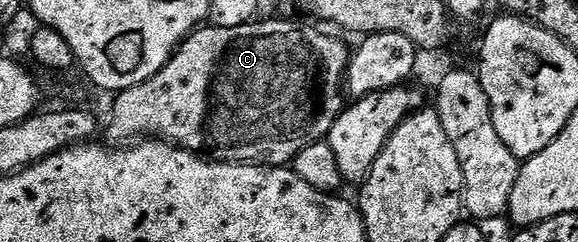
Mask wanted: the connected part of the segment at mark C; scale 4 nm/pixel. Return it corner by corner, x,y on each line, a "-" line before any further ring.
253,19
247,25
236,27
218,27
209,24
188,34
180,44
179,49
172,54
158,71
148,81
138,83
134,87
124,89
115,94
112,100
112,122
108,125
107,140
112,143
132,143
137,139
160,139
170,145
179,145
192,153
211,155
218,161
234,161
237,163
263,163
269,167
284,167
295,162
296,156
306,147
316,141
327,138
330,127
336,122
336,116
345,108
346,101
340,98
340,91
345,88
345,78
348,71
350,49
347,49
336,37
327,37
316,29
304,29
300,21
260,21

